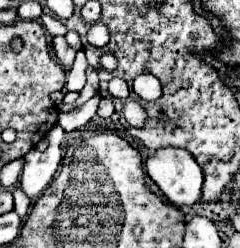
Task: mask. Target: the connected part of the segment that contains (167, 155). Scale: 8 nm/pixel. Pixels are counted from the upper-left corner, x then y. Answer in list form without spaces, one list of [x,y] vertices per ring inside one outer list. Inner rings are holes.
[[[159,148],[147,158],[145,168],[173,206],[193,206],[199,200],[203,172],[187,150]]]

